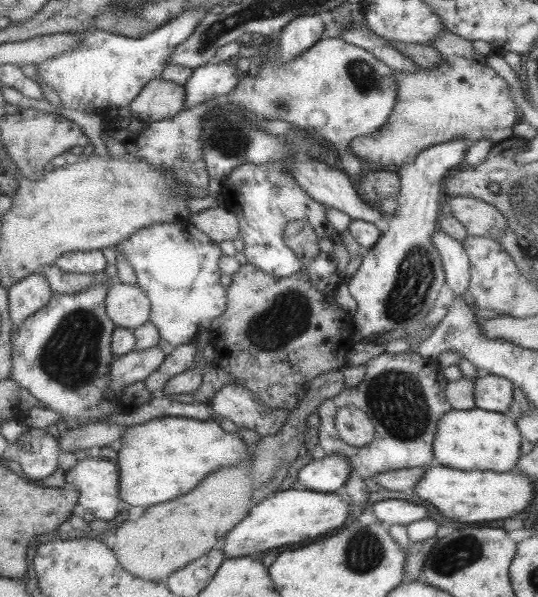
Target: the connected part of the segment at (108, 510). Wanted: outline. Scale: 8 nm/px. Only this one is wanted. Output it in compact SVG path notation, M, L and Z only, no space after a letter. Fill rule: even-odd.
M94 456L79 457L77 463L64 474L67 486L78 491L77 503L95 517L96 525L104 520L112 520L120 510L127 510L127 505L118 497L118 465L114 460Z

